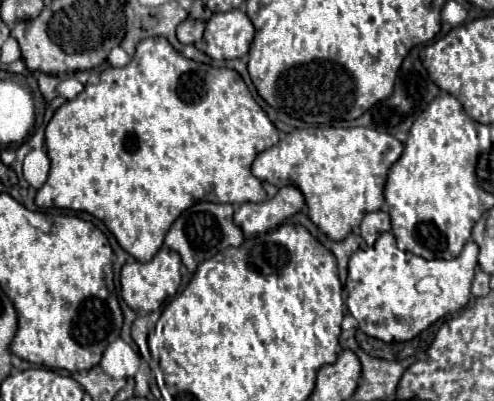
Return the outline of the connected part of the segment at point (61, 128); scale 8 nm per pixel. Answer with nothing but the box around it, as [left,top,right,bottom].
[35,37,279,263]

